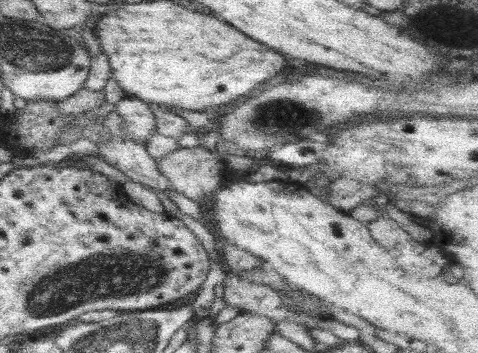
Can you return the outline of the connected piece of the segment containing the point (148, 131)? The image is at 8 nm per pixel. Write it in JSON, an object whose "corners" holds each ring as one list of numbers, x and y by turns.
{"corners":[[125,97,117,103,117,112,124,118,122,131,129,133,134,141,150,139,157,127,155,115,149,104,134,97]]}

